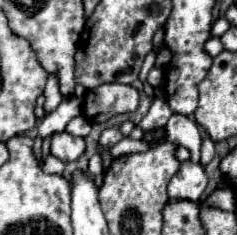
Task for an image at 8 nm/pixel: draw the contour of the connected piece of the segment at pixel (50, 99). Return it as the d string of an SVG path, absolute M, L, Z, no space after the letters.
M49 74L47 76L47 86L45 86L45 112L49 114L51 110L55 110L59 104L61 104L61 100L63 100L63 96L61 96L61 92L59 92L59 80L57 80L57 76L55 74Z

